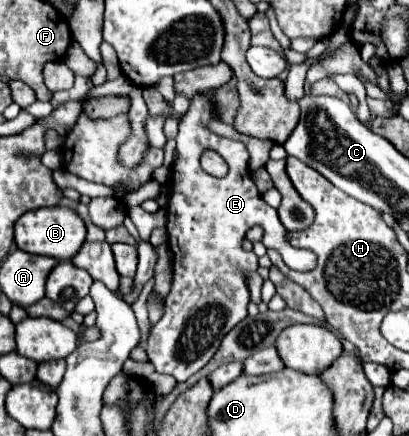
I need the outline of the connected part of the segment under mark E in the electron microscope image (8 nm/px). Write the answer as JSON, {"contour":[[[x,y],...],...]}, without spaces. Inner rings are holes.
{"contour":[[[200,93],[192,99],[190,111],[182,117],[180,131],[176,137],[178,161],[172,167],[172,197],[168,203],[168,225],[166,225],[168,227],[168,243],[174,253],[174,279],[172,279],[170,295],[166,297],[166,303],[164,303],[164,315],[150,329],[150,337],[146,341],[148,359],[156,367],[156,371],[172,375],[178,383],[186,381],[190,375],[200,371],[214,357],[224,335],[248,315],[246,305],[250,301],[250,293],[246,287],[246,273],[252,273],[258,267],[256,255],[252,251],[242,249],[242,241],[244,241],[248,229],[252,229],[254,225],[262,227],[262,231],[264,231],[262,243],[266,247],[278,249],[284,263],[290,269],[310,271],[316,265],[316,257],[314,257],[314,253],[310,253],[310,249],[296,249],[296,247],[288,245],[288,241],[284,239],[286,229],[282,227],[280,219],[276,219],[278,217],[276,209],[268,207],[262,201],[254,181],[250,179],[246,145],[242,141],[218,137],[206,129],[206,123],[214,119],[214,107],[202,95],[204,93]],[[206,149],[214,149],[228,163],[228,175],[224,179],[216,179],[200,167],[200,157]]]}

